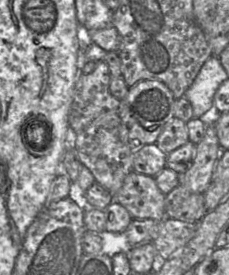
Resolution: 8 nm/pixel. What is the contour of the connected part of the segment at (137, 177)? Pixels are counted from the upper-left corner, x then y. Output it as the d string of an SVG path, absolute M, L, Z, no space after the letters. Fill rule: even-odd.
M131 171L125 177L121 188L113 194L113 201L121 204L133 219L162 221L166 218L165 196L158 188L154 177Z

